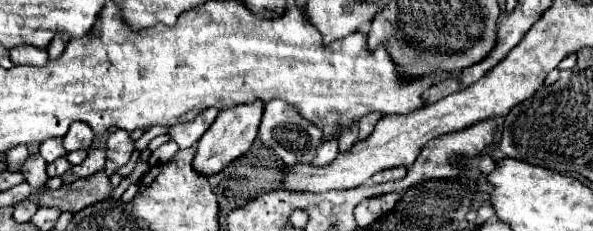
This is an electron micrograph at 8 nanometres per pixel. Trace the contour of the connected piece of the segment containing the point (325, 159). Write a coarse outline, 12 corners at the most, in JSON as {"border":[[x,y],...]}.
{"border":[[336,131],[330,141],[318,147],[314,165],[328,165],[338,155]]}

